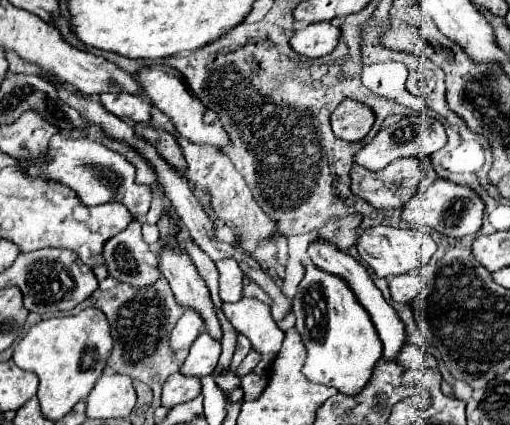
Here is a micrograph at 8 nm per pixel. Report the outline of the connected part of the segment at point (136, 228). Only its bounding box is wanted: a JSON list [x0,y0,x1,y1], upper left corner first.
[104,219,160,287]

